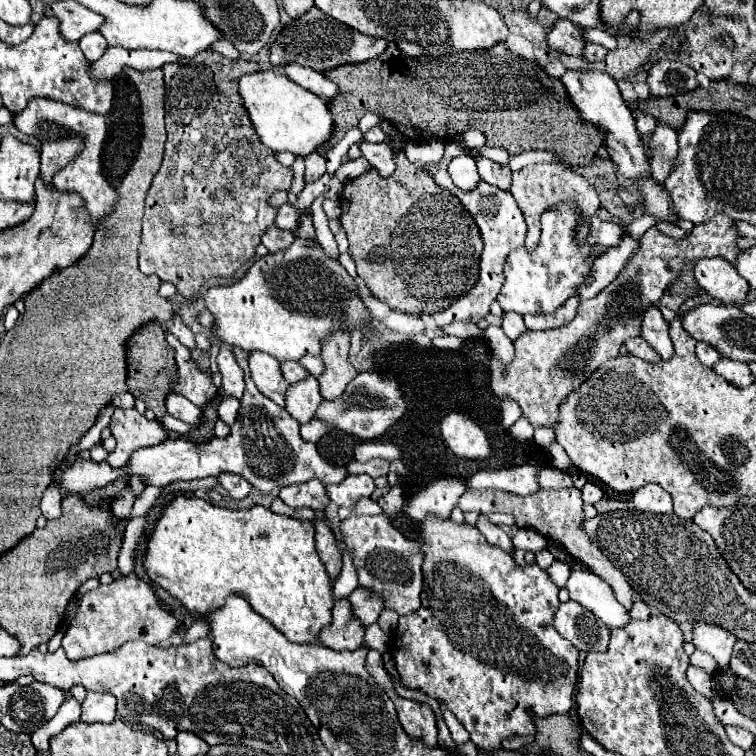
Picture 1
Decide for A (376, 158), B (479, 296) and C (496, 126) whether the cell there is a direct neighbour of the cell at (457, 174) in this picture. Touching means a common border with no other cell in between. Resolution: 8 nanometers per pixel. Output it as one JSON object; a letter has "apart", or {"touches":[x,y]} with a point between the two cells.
{"A":"apart","B":{"touches":[453,180]},"C":"apart"}

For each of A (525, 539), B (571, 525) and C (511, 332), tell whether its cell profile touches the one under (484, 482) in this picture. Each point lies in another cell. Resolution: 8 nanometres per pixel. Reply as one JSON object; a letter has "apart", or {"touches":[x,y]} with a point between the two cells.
{"A":"apart","B":{"touches":[504,490]},"C":"apart"}

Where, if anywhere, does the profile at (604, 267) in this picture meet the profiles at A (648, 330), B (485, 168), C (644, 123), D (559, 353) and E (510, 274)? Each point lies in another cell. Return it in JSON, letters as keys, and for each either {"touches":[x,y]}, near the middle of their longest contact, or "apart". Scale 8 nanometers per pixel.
{"A":"apart","B":"apart","C":"apart","D":{"touches":[615,277]},"E":{"touches":[594,261]}}

